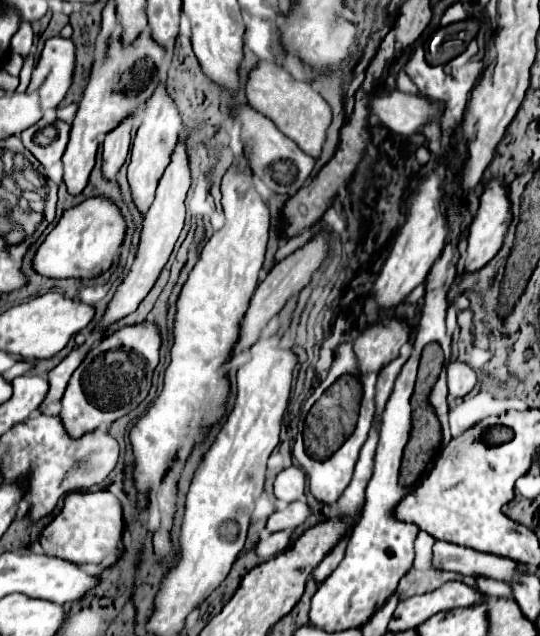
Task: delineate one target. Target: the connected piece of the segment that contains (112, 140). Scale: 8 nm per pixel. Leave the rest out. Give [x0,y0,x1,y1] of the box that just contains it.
[101,119,131,181]

